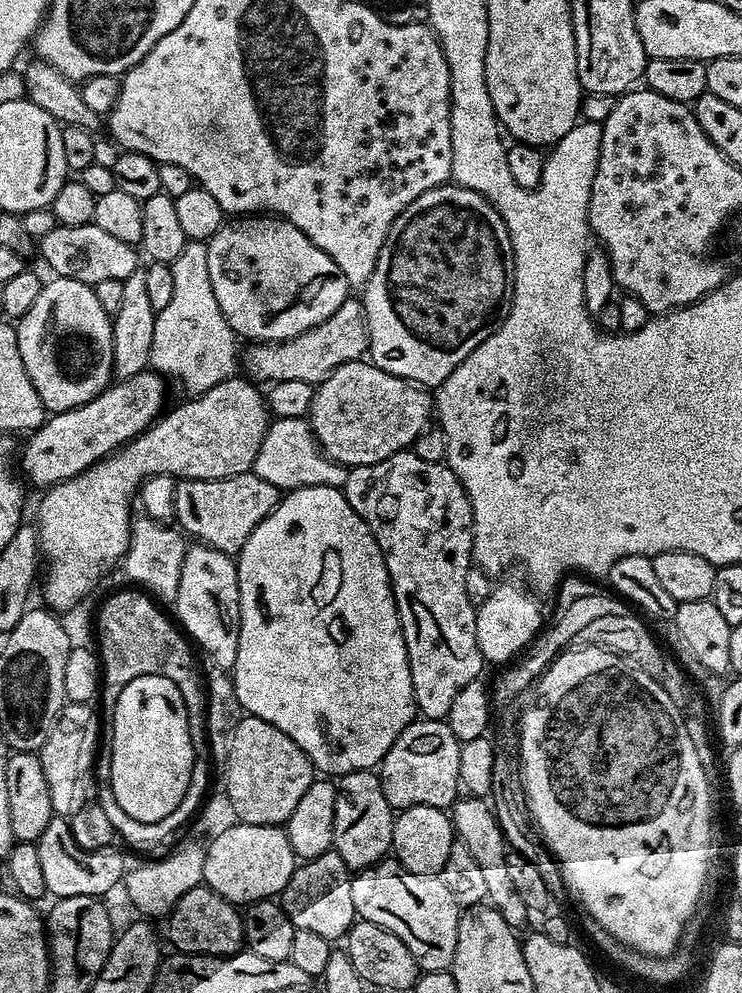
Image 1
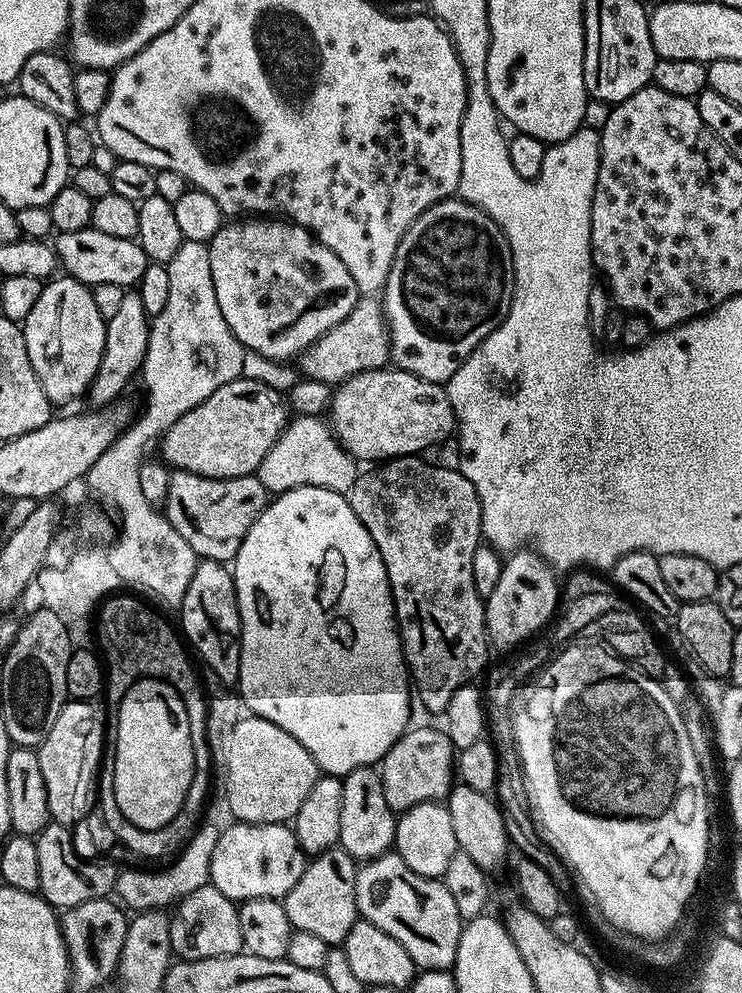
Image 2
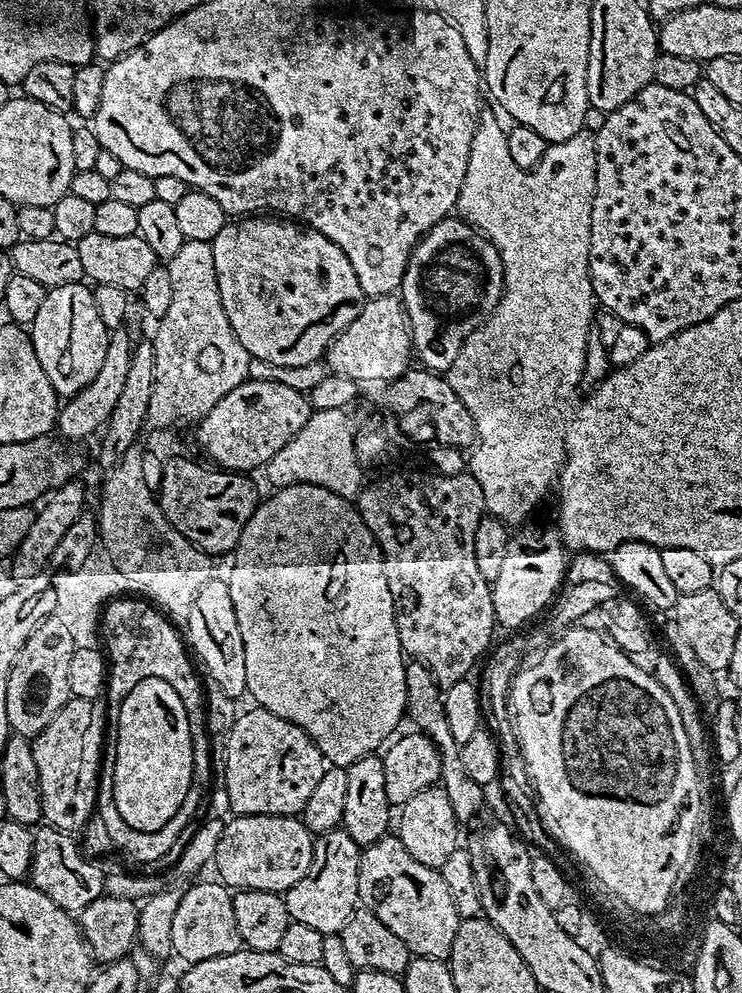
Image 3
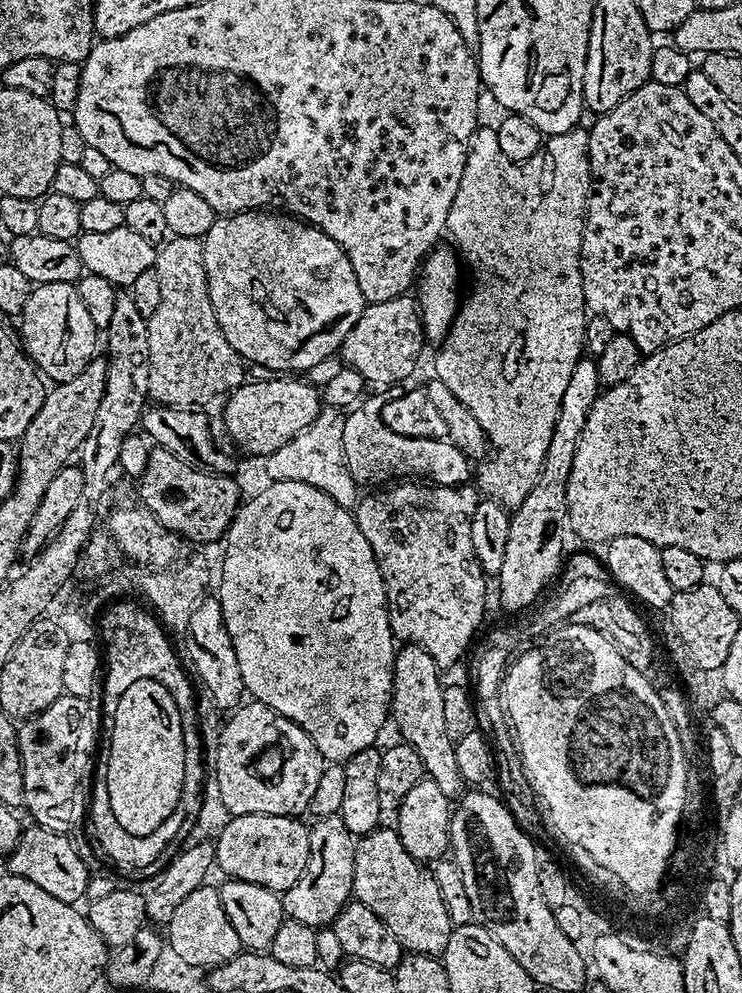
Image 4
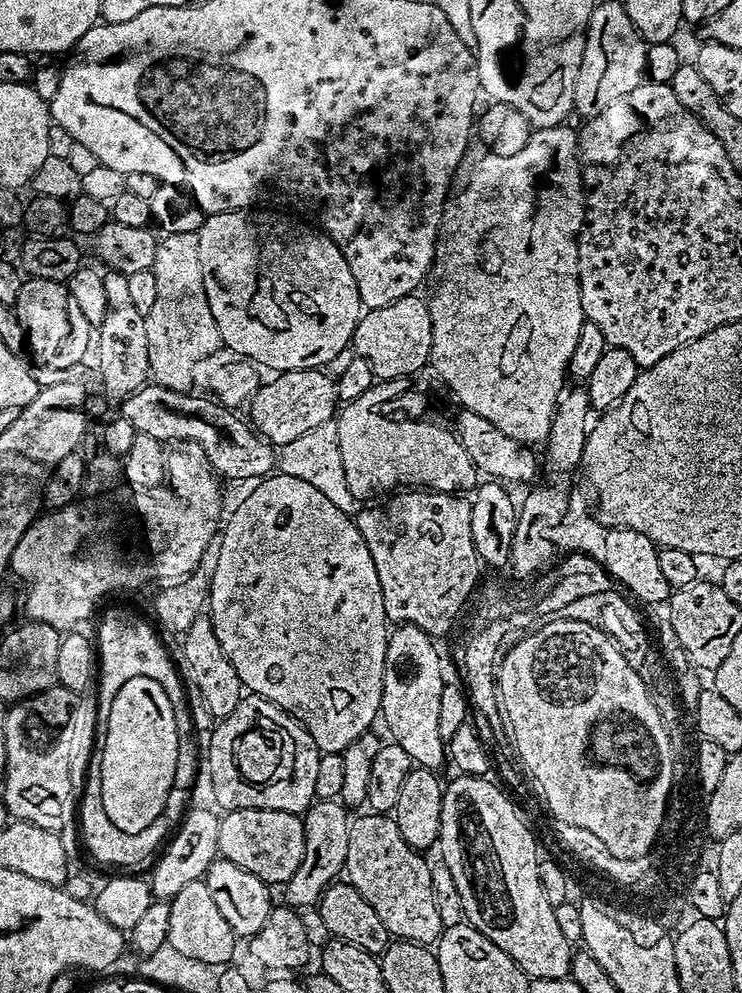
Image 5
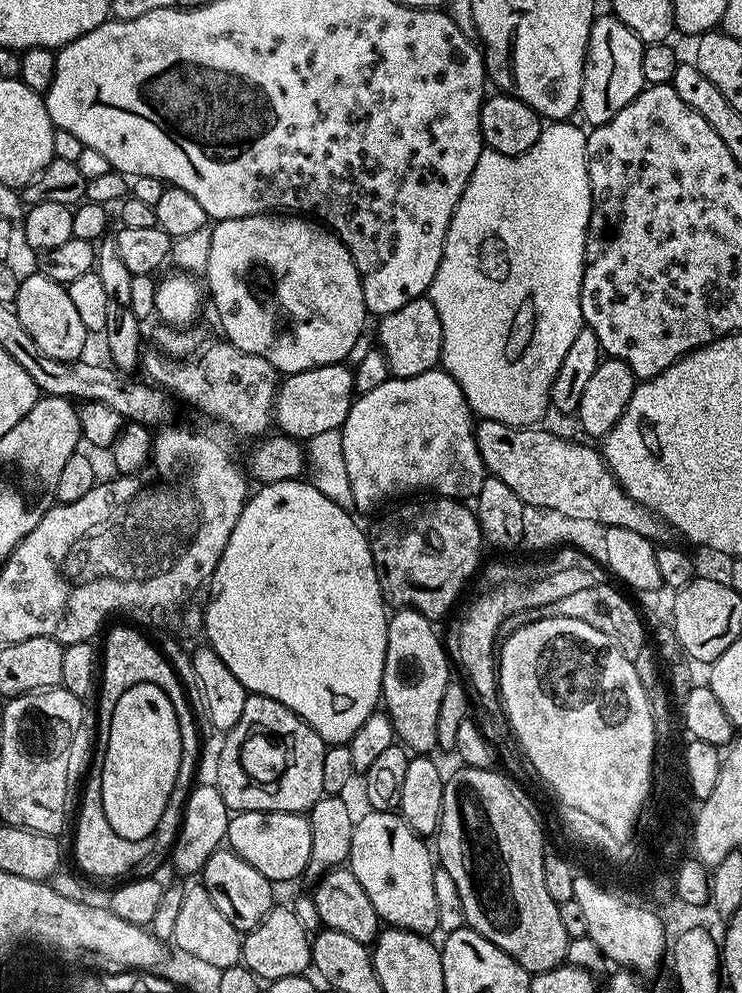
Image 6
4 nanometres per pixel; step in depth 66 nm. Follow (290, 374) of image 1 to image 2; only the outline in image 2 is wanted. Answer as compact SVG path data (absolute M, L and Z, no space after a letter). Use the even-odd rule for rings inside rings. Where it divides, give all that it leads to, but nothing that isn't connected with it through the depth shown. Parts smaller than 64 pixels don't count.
M357 299L352 305L350 314L346 314L344 320L336 320L333 325L333 328L328 328L325 332L321 331L312 344L298 357L299 371L307 379L335 386L348 380L354 374L374 371L389 363L388 325L379 299Z

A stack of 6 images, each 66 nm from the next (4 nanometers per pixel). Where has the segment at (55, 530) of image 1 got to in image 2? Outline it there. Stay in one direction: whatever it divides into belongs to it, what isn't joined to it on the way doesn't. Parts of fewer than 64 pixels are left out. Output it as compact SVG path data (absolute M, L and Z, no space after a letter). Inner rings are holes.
M241 378L218 386L206 402L178 418L166 430L158 447L164 451L163 463L172 470L193 472L206 478L251 476L259 470L270 446L284 433L289 419L290 412L281 393L262 382Z

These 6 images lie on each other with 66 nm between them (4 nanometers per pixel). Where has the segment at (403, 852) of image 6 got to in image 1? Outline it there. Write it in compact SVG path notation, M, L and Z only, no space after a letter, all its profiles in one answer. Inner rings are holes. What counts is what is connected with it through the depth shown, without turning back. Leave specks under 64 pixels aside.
M385 858L353 875L352 893L357 917L374 922L402 938L420 969L424 972L451 969L458 950L456 943L462 909L454 902L448 884L439 875L414 874L395 859Z

